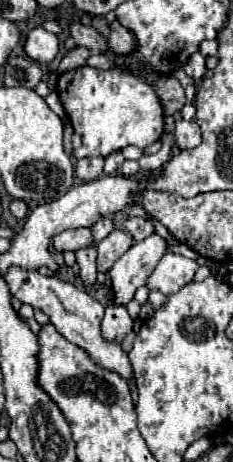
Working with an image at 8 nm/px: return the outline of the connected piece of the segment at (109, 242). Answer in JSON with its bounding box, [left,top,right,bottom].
[97,230,133,272]

